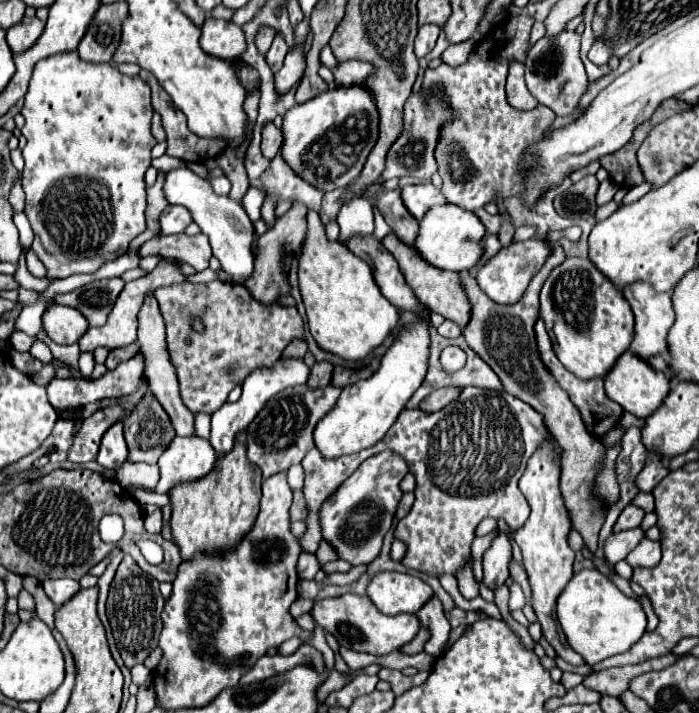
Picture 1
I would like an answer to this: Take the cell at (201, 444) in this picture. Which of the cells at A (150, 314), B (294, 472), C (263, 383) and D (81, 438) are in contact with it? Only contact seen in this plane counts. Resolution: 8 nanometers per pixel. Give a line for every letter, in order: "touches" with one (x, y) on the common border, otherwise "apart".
A: touches (184, 435)
B: apart
C: touches (212, 447)
D: apart

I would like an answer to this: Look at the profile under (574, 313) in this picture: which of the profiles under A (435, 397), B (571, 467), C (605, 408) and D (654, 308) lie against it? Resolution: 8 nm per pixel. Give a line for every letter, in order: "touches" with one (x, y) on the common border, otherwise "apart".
A: apart
B: touches (543, 285)
C: touches (558, 357)
D: touches (634, 317)

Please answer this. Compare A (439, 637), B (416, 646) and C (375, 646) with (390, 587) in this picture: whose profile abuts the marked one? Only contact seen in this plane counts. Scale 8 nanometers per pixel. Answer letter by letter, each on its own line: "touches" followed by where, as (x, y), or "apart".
A: touches (425, 605)
B: apart
C: touches (386, 613)

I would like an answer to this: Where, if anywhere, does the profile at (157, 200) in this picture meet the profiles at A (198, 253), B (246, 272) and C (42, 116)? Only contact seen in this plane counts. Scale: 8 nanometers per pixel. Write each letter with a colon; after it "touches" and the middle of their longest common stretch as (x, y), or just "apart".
A: touches (148, 240)
B: touches (164, 192)
C: touches (145, 219)

